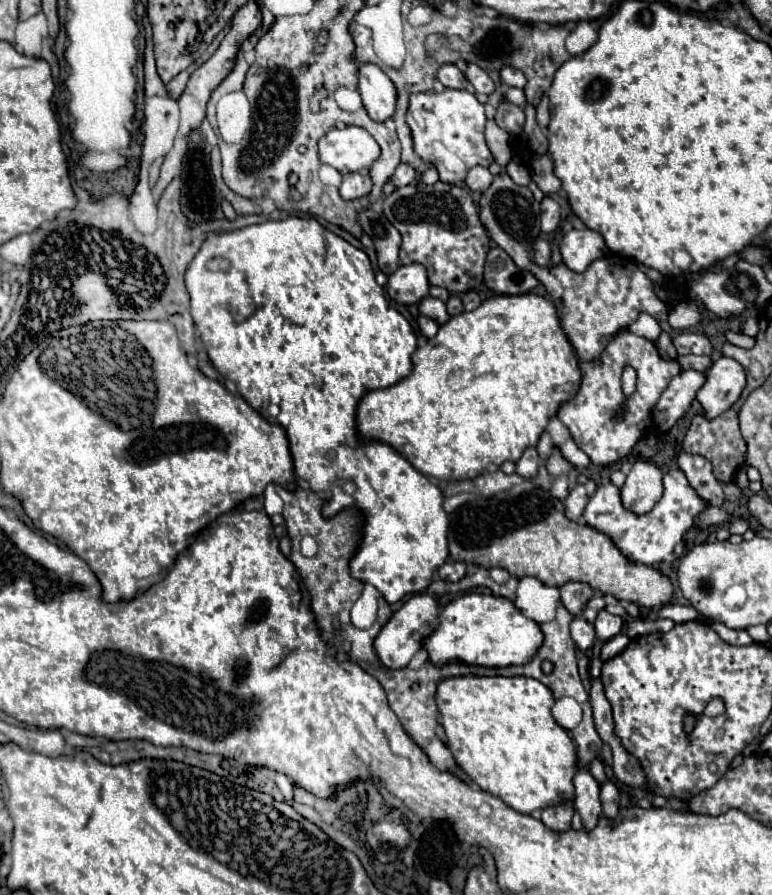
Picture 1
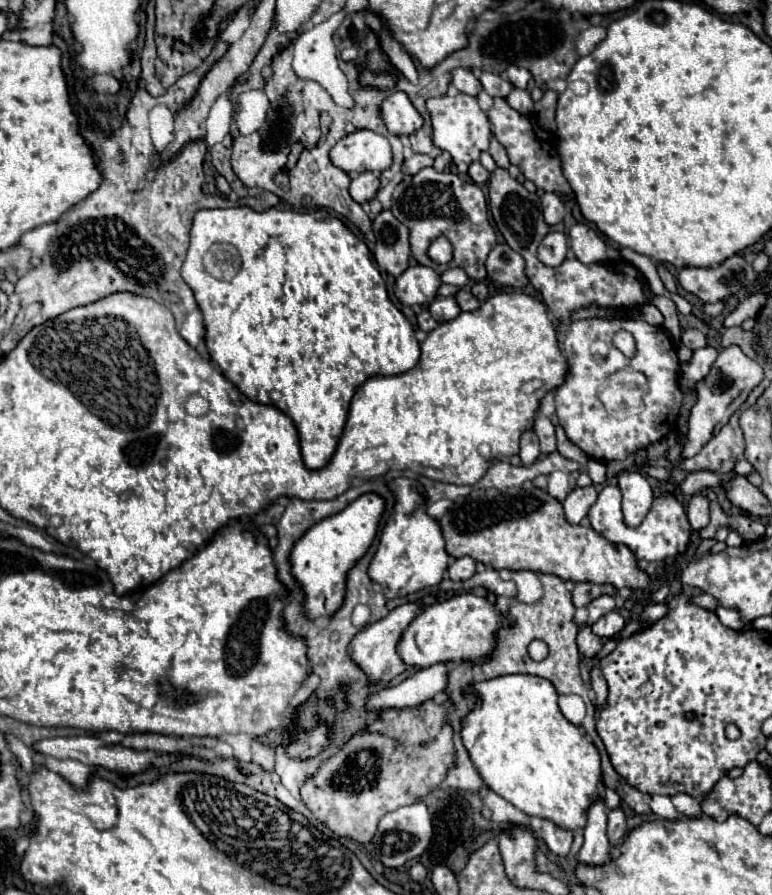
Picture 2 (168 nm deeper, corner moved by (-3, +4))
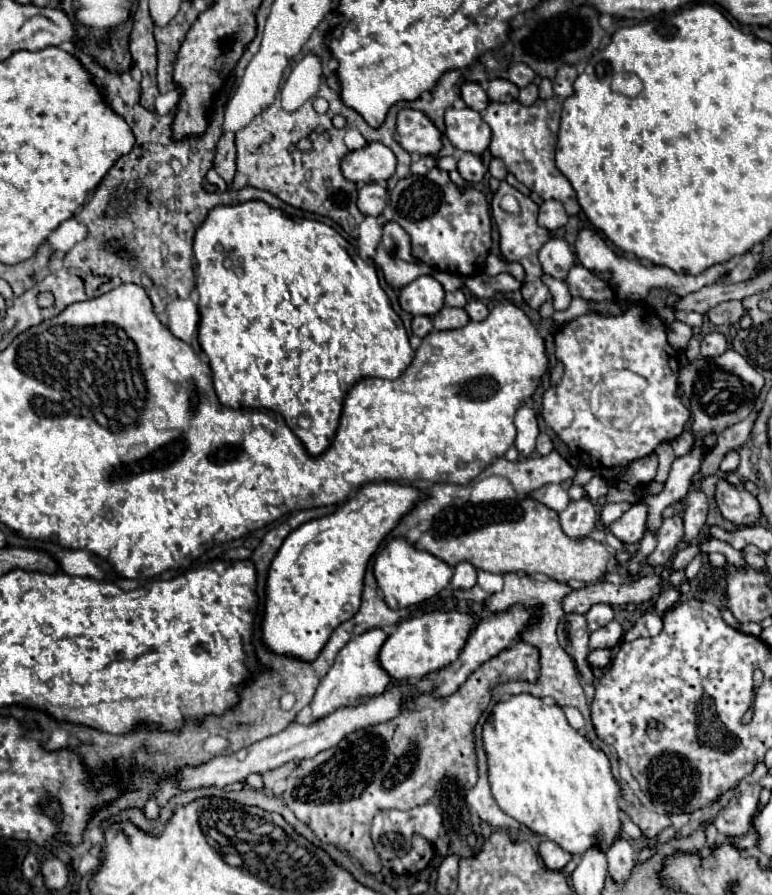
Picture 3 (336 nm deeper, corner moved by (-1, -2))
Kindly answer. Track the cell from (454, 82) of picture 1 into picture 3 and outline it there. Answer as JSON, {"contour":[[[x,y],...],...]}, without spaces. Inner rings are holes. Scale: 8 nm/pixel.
{"contour":[[[462,83],[460,95],[462,95],[464,103],[466,103],[468,107],[472,107],[474,111],[482,111],[482,109],[486,109],[488,103],[490,103],[486,91],[484,91],[478,83]]]}

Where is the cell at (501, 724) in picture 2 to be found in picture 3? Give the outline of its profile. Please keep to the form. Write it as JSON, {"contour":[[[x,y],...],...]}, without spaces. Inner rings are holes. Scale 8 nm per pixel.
{"contour":[[[530,693],[498,701],[482,727],[482,743],[488,759],[488,783],[498,807],[534,833],[546,835],[572,855],[582,855],[590,845],[608,847],[620,835],[620,787],[610,773],[608,757],[568,725],[558,705],[548,705]]]}

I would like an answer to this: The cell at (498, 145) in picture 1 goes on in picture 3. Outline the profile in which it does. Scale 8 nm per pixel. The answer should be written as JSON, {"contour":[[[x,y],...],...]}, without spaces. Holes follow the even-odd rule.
{"contour":[[[492,157],[488,171],[490,171],[490,175],[492,175],[492,177],[496,177],[498,181],[502,181],[502,179],[506,177],[506,173],[508,173],[508,171],[506,171],[506,167],[504,167],[504,161],[502,161],[502,159],[498,159],[498,157]]]}

